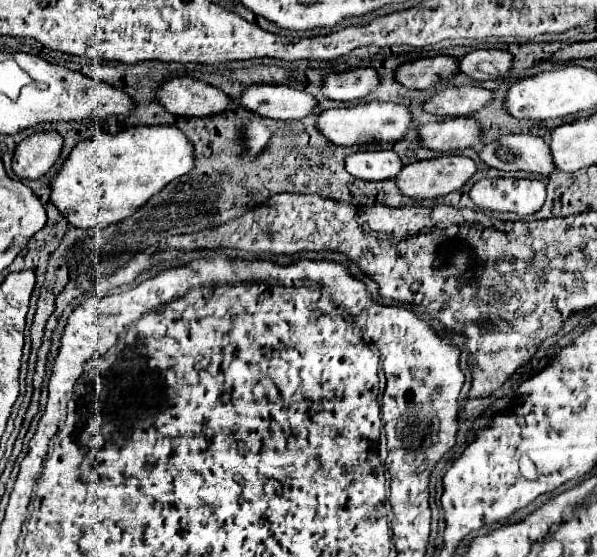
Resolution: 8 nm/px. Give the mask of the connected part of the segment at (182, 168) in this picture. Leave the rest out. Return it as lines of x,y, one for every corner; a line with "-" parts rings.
130,126
118,134
94,134
88,140
78,142
60,172
50,182
50,200
62,212
62,216
76,228
106,228
116,224
140,206
144,206
154,194
158,194
168,182
188,174
194,168
194,146
176,126

